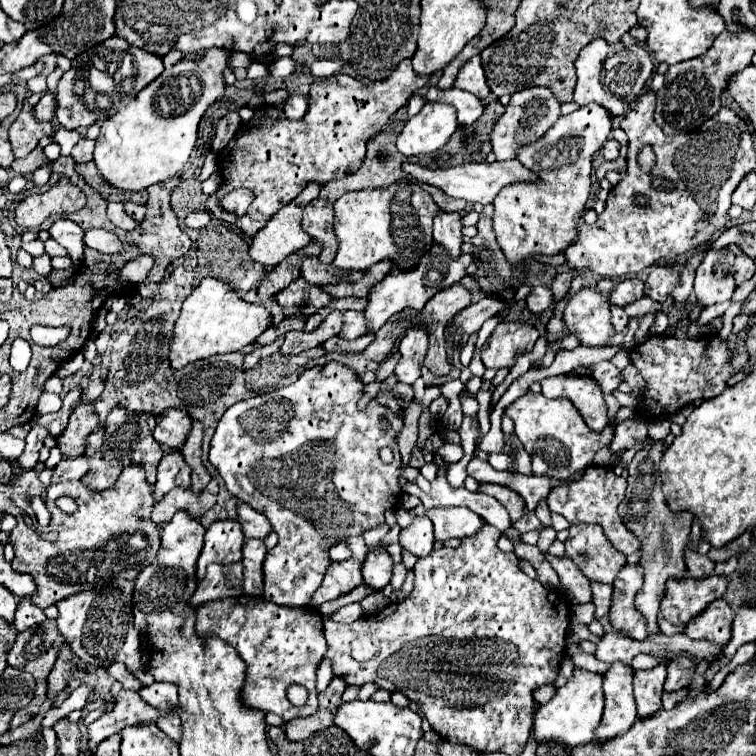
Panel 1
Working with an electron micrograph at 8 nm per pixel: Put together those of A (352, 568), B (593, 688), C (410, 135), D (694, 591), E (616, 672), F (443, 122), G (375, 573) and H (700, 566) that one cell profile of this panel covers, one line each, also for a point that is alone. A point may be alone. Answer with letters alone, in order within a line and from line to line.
A
B
C F
D
E
G
H

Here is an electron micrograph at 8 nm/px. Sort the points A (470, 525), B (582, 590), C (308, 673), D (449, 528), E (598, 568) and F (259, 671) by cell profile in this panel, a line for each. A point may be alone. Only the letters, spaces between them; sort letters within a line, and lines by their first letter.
A D
B
C F
E

